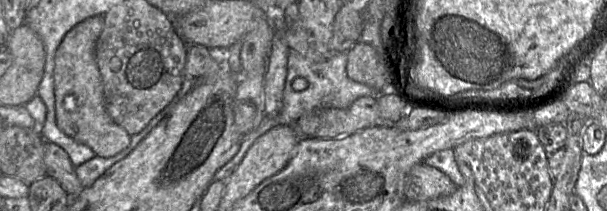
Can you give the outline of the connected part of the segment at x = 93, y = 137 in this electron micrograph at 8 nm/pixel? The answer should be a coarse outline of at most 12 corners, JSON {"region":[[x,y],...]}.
{"region":[[103,16],[55,54],[58,128],[108,158],[131,136],[111,119],[95,55]]}

